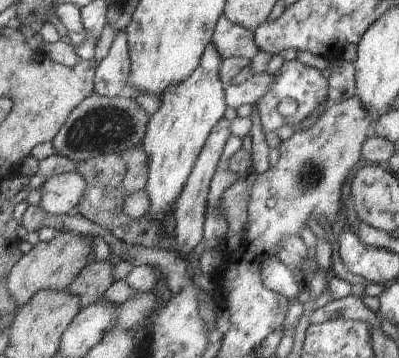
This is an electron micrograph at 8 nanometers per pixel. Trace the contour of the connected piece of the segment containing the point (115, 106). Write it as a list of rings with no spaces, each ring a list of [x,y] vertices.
[[[95,93],[73,110],[52,144],[58,155],[74,162],[92,160],[103,154],[123,154],[141,143],[145,122],[144,110],[127,94],[122,97],[105,97]]]

